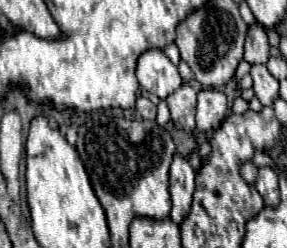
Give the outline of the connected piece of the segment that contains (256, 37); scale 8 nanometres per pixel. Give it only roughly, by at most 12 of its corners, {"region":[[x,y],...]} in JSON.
{"region":[[248,26],[244,60],[266,64],[270,58],[266,30]]}

